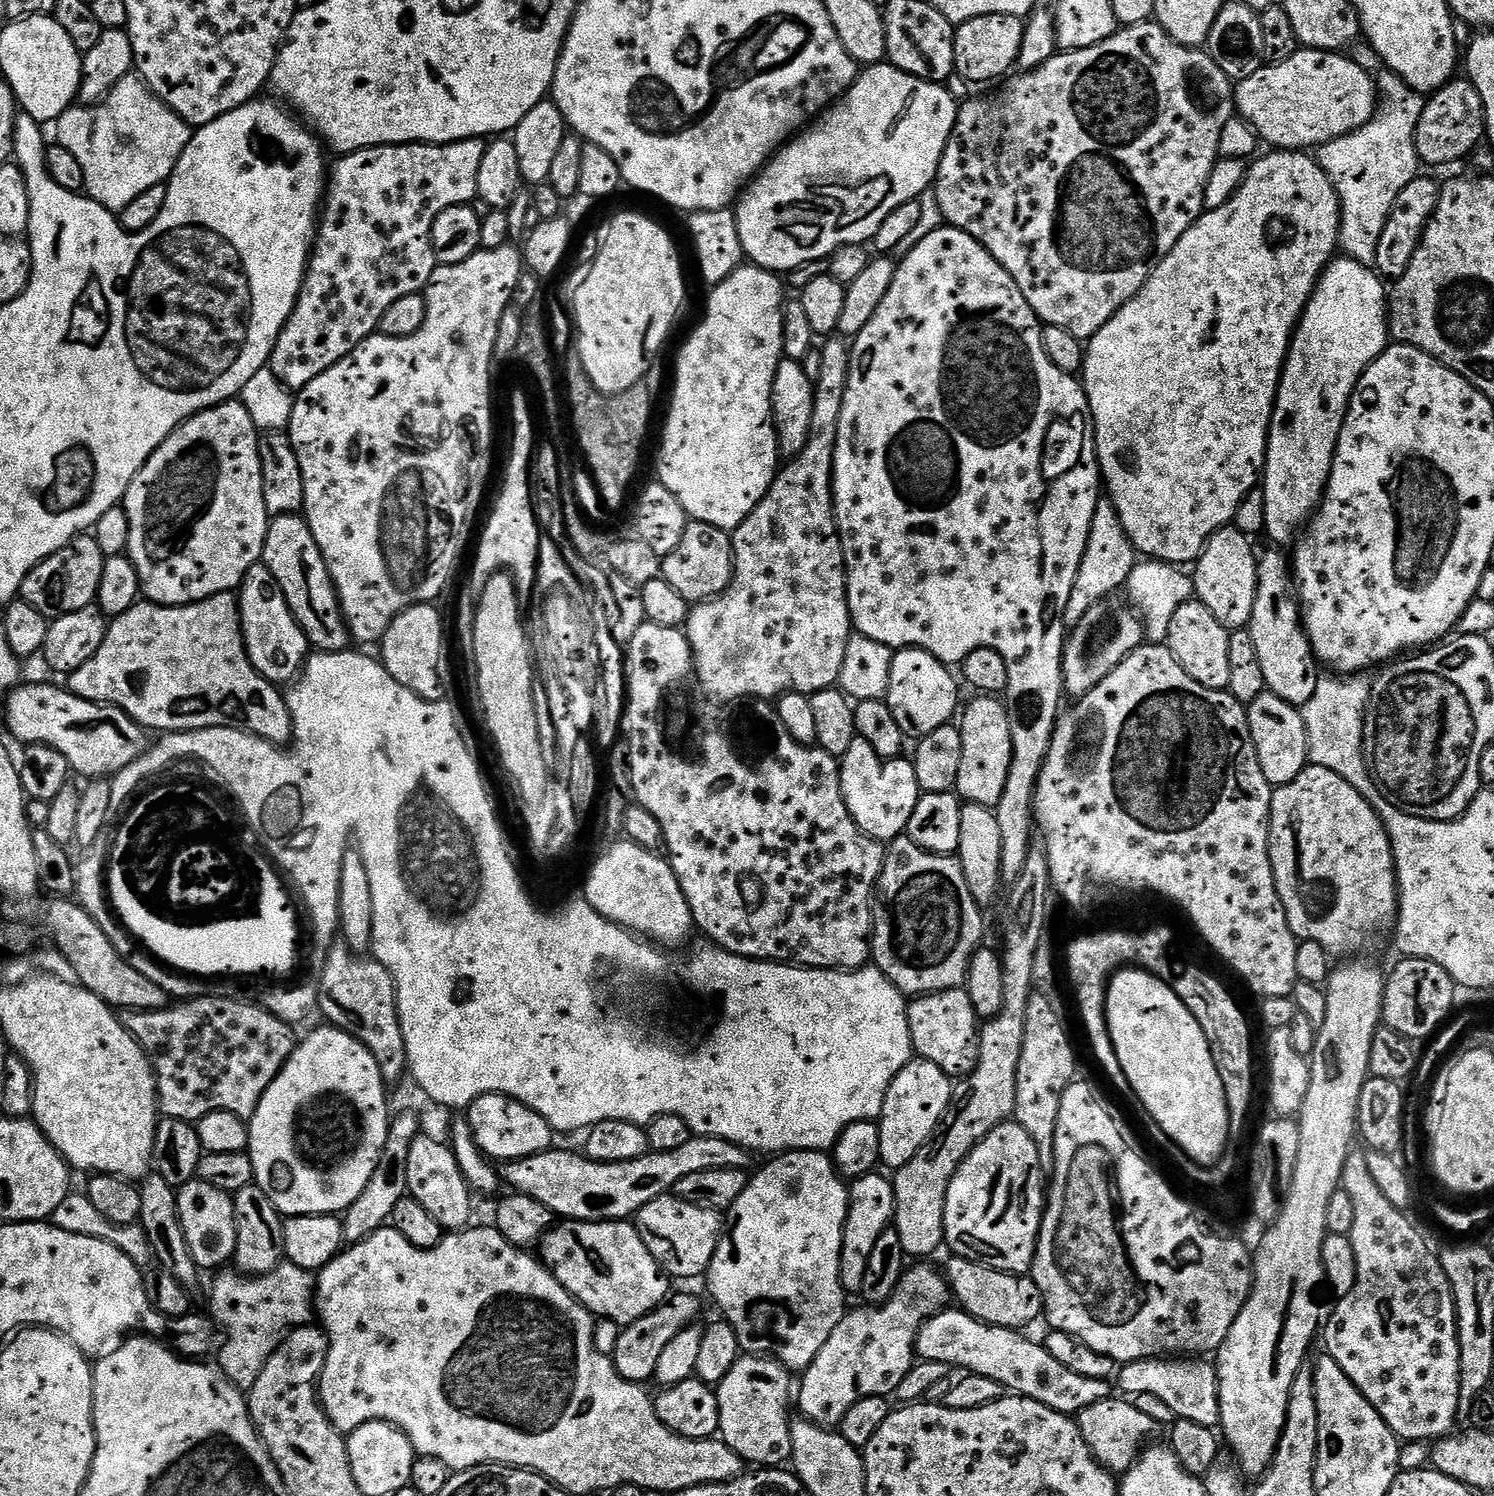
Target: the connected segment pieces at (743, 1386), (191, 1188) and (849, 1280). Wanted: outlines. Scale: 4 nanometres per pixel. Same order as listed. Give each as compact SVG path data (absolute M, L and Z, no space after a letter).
M744 1354L715 1389L720 1415L719 1439L749 1465L761 1469L778 1468L792 1459L792 1420L788 1416L788 1407L794 1404L794 1380L791 1378L789 1369L771 1356Z
M192 1180L182 1185L176 1192L177 1214L185 1232L190 1254L200 1270L216 1268L220 1270L224 1264L236 1254L236 1219L234 1218L233 1197L227 1192L217 1190L214 1186L206 1186L206 1182Z
M873 1170L858 1177L851 1181L848 1190L848 1217L844 1223L840 1255L840 1285L848 1294L859 1293L862 1277L866 1275L866 1265L870 1263L870 1253L878 1243L878 1238L882 1238L886 1229L893 1227L896 1219L896 1199L892 1180L879 1176L878 1173L879 1171Z

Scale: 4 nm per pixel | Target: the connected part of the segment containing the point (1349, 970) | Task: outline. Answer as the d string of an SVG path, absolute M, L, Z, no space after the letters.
M1348 958L1337 963L1328 977L1326 1018L1316 1033L1316 1045L1310 1055L1310 1090L1306 1090L1306 1102L1302 1102L1298 1113L1298 1158L1292 1167L1292 1181L1280 1205L1280 1216L1261 1238L1260 1249L1257 1252L1255 1249L1252 1293L1214 1356L1220 1395L1218 1428L1241 1473L1248 1478L1263 1476L1272 1464L1280 1435L1286 1426L1290 1386L1294 1386L1294 1378L1305 1367L1308 1347L1315 1336L1317 1339L1322 1328L1316 1291L1322 1288L1324 1278L1322 1242L1329 1235L1326 1209L1330 1206L1330 1198L1334 1198L1340 1188L1346 1158L1353 1151L1352 1139L1355 1141L1358 1136L1358 1098L1362 1094L1362 1086L1370 1078L1370 1042L1374 1042L1374 1034L1382 1027L1384 1015L1385 969L1380 969L1372 960L1360 959L1364 958Z

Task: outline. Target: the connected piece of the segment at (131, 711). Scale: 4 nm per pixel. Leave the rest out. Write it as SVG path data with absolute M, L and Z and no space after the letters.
M219 592L196 604L182 604L178 608L167 608L164 604L151 602L138 602L133 608L126 610L126 614L115 617L109 623L102 646L98 646L98 654L94 654L94 658L90 658L90 662L86 662L86 666L71 673L67 680L67 687L75 696L92 700L95 704L113 704L116 708L121 708L127 716L131 716L141 728L145 730L157 728L157 733L160 734L165 732L197 732L203 728L240 728L243 732L251 732L253 736L261 736L263 740L269 740L277 746L287 745L292 738L292 719L285 693L277 685L268 681L265 676L258 674L258 670L254 670L244 645L244 635L240 629L240 605L232 592Z

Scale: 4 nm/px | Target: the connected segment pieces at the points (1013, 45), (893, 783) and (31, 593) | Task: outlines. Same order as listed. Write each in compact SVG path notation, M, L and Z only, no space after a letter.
M982 14L982 18L970 18L970 22L955 25L955 75L961 76L972 86L1007 77L1020 59L1024 26L1025 21L1014 14Z
M857 738L850 742L850 750L846 750L839 765L842 798L858 827L881 842L905 835L910 814L914 814L914 806L922 795L911 759L884 760L874 754L870 742Z
M81 534L66 542L62 550L54 550L38 566L26 574L18 596L25 600L38 614L48 617L49 621L66 614L74 614L74 610L86 610L96 603L98 585L102 582L105 556L102 546L98 546L95 535Z

